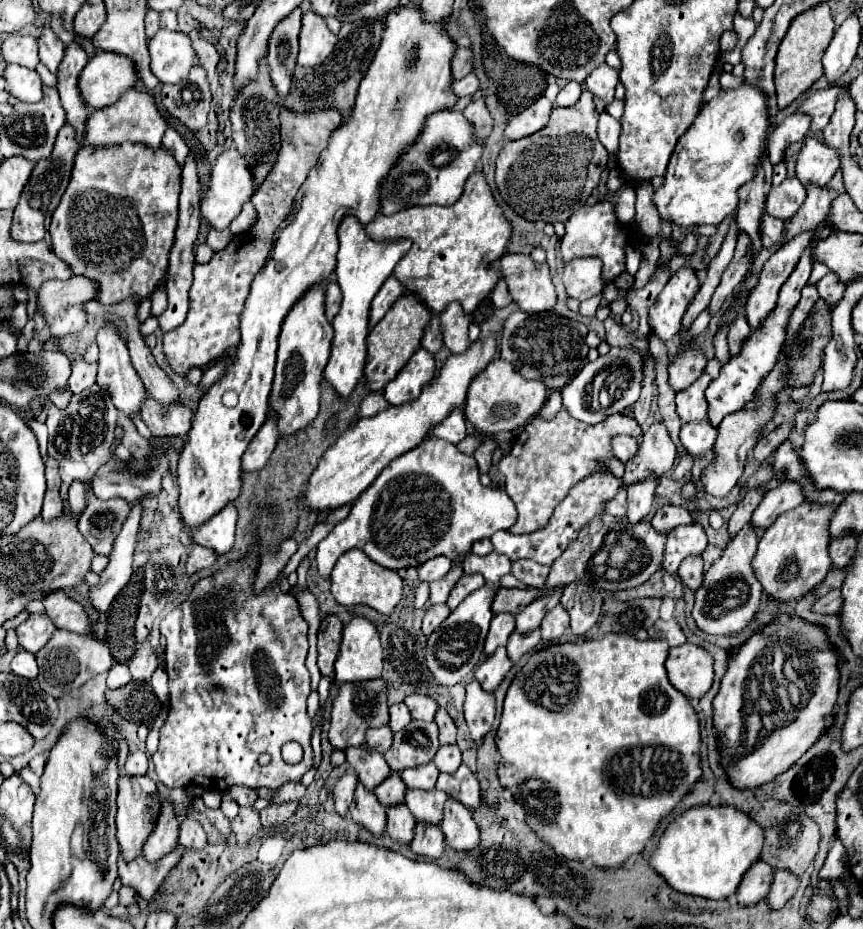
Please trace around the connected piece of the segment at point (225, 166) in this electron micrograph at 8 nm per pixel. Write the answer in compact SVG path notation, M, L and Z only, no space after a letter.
M231 149L219 155L217 163L213 165L211 177L209 177L209 191L201 197L201 213L209 221L213 229L227 229L231 221L241 213L243 205L253 197L255 193L255 175L243 155L239 151Z

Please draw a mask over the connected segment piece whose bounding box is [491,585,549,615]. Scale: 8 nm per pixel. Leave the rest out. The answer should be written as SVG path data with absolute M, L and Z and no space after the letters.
M499 585L495 589L491 611L495 615L497 613L513 613L513 615L517 615L521 609L525 609L533 599L537 599L543 593L549 593L549 589L547 591L539 591L539 589L531 589L531 587L525 587L525 589L507 589L507 587Z

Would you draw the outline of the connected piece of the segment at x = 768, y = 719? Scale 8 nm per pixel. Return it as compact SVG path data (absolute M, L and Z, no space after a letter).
M789 617L789 621L773 621L767 627L763 627L761 631L757 631L741 649L739 653L729 661L729 667L723 675L721 681L721 689L717 693L717 697L713 699L713 727L717 731L717 747L719 747L719 765L727 777L727 781L737 787L737 789L757 789L769 781L773 781L777 775L781 775L783 771L787 771L791 765L797 763L799 757L805 755L805 751L825 733L825 729L831 725L831 713L837 701L837 691L839 691L839 669L837 669L837 653L831 647L825 629L811 625L799 617Z

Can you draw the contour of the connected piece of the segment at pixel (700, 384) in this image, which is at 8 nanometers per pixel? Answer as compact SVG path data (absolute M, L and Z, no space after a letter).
M705 371L701 373L701 377L689 385L687 389L679 391L675 395L675 403L677 403L677 413L681 417L683 423L689 421L699 421L707 417L707 399L705 399L705 389L711 383L711 375L707 375Z

